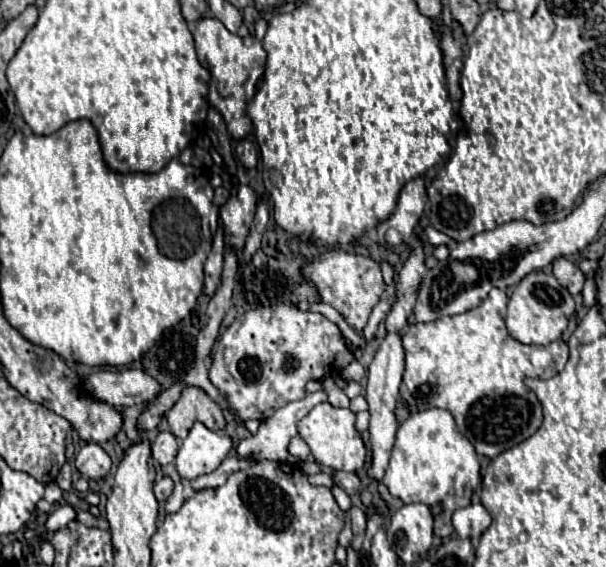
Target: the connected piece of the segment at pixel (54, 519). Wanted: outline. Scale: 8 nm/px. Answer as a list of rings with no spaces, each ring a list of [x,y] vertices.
[[[69,504],[59,506],[59,508],[55,508],[55,510],[49,514],[47,524],[45,524],[45,530],[47,530],[49,536],[51,536],[55,530],[67,526],[67,522],[71,522],[73,518],[75,518],[75,510],[73,510],[73,506],[69,506]]]

